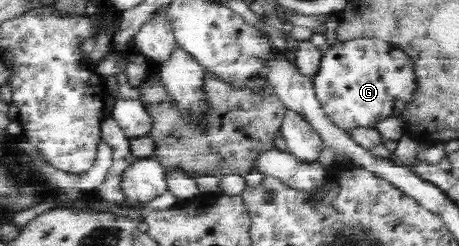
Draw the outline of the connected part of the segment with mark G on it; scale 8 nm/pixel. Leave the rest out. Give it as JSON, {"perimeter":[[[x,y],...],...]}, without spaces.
{"perimeter":[[[355,38],[336,42],[321,56],[321,70],[313,78],[315,96],[331,122],[343,130],[364,126],[374,128],[388,117],[399,117],[416,88],[413,64],[407,55],[382,40]]]}

